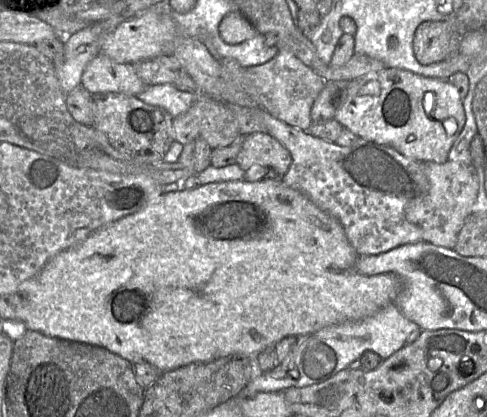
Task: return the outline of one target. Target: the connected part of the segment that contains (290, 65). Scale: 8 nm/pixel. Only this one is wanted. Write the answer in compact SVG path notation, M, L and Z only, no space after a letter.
M280 48L275 57L268 62L247 67L246 74L254 89L254 99L259 108L291 126L308 129L312 123L312 105L325 84L325 80L313 69L290 50Z

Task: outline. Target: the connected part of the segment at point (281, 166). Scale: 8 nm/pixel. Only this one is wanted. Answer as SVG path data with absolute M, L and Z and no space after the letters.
M253 132L244 137L236 164L244 171L253 166L273 169L284 176L292 163L290 152L274 137L264 132Z

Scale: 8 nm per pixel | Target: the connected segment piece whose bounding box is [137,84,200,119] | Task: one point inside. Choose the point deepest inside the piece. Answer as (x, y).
(176, 102)

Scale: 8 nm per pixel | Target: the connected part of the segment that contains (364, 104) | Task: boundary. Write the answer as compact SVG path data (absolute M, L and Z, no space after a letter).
M388 66L351 80L347 96L336 110L334 118L360 138L390 146L416 161L435 163L444 163L448 160L451 147L465 124L463 100L457 89L447 79L425 77Z

